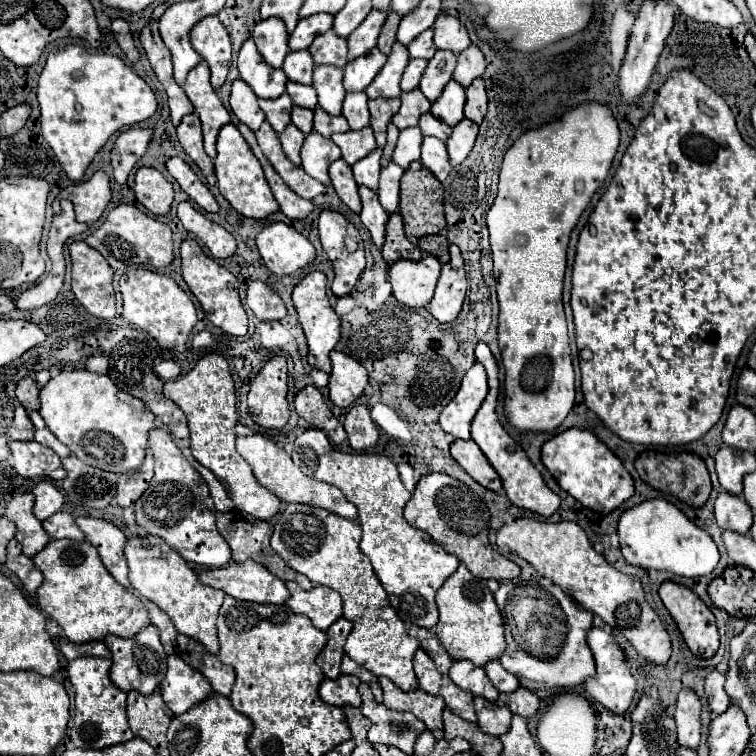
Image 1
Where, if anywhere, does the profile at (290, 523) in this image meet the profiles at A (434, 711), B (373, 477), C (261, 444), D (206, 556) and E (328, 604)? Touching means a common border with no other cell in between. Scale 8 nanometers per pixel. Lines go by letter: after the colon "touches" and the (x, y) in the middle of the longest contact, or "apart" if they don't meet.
A: touches (397, 685)
B: touches (377, 577)
C: touches (322, 508)
D: apart
E: touches (335, 591)

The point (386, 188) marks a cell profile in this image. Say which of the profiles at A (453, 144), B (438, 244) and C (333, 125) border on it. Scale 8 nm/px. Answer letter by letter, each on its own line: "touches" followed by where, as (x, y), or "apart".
A: apart
B: apart
C: apart

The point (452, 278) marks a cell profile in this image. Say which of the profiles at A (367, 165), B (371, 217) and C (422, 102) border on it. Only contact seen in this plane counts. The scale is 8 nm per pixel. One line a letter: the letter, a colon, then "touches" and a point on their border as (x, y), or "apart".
A: apart
B: apart
C: apart

